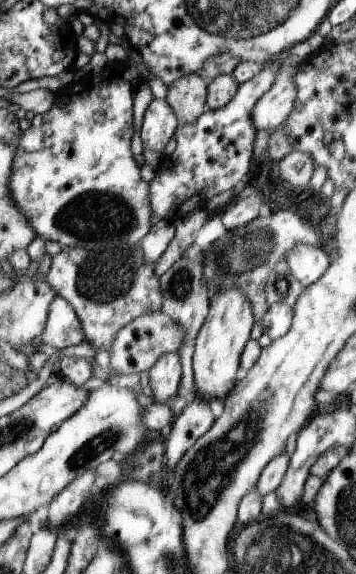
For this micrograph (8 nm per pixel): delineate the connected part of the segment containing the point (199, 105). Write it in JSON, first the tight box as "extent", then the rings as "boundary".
{"extent":[166,74,208,126],"boundary":[[[191,74],[176,80],[167,89],[166,102],[176,114],[178,126],[194,124],[206,110],[208,83],[201,76]]]}

